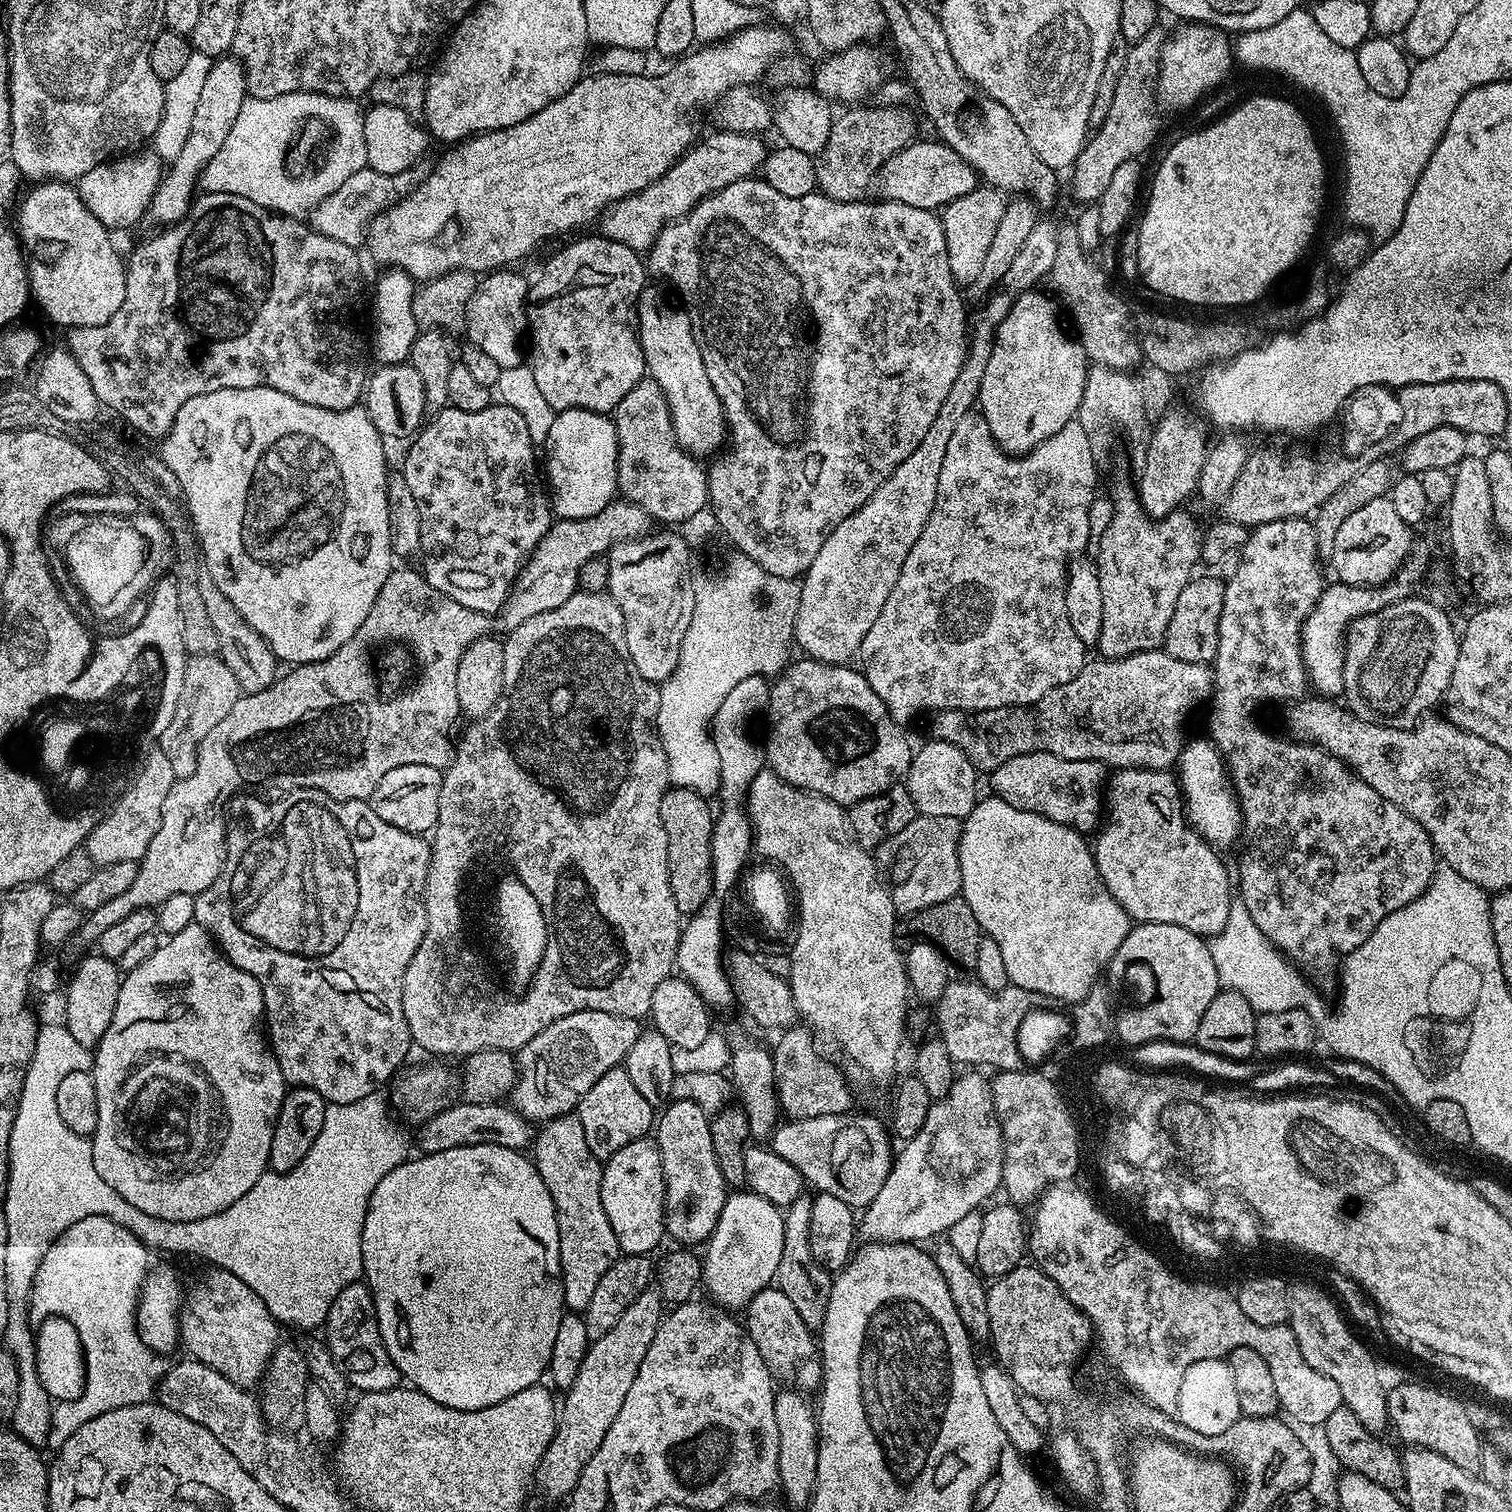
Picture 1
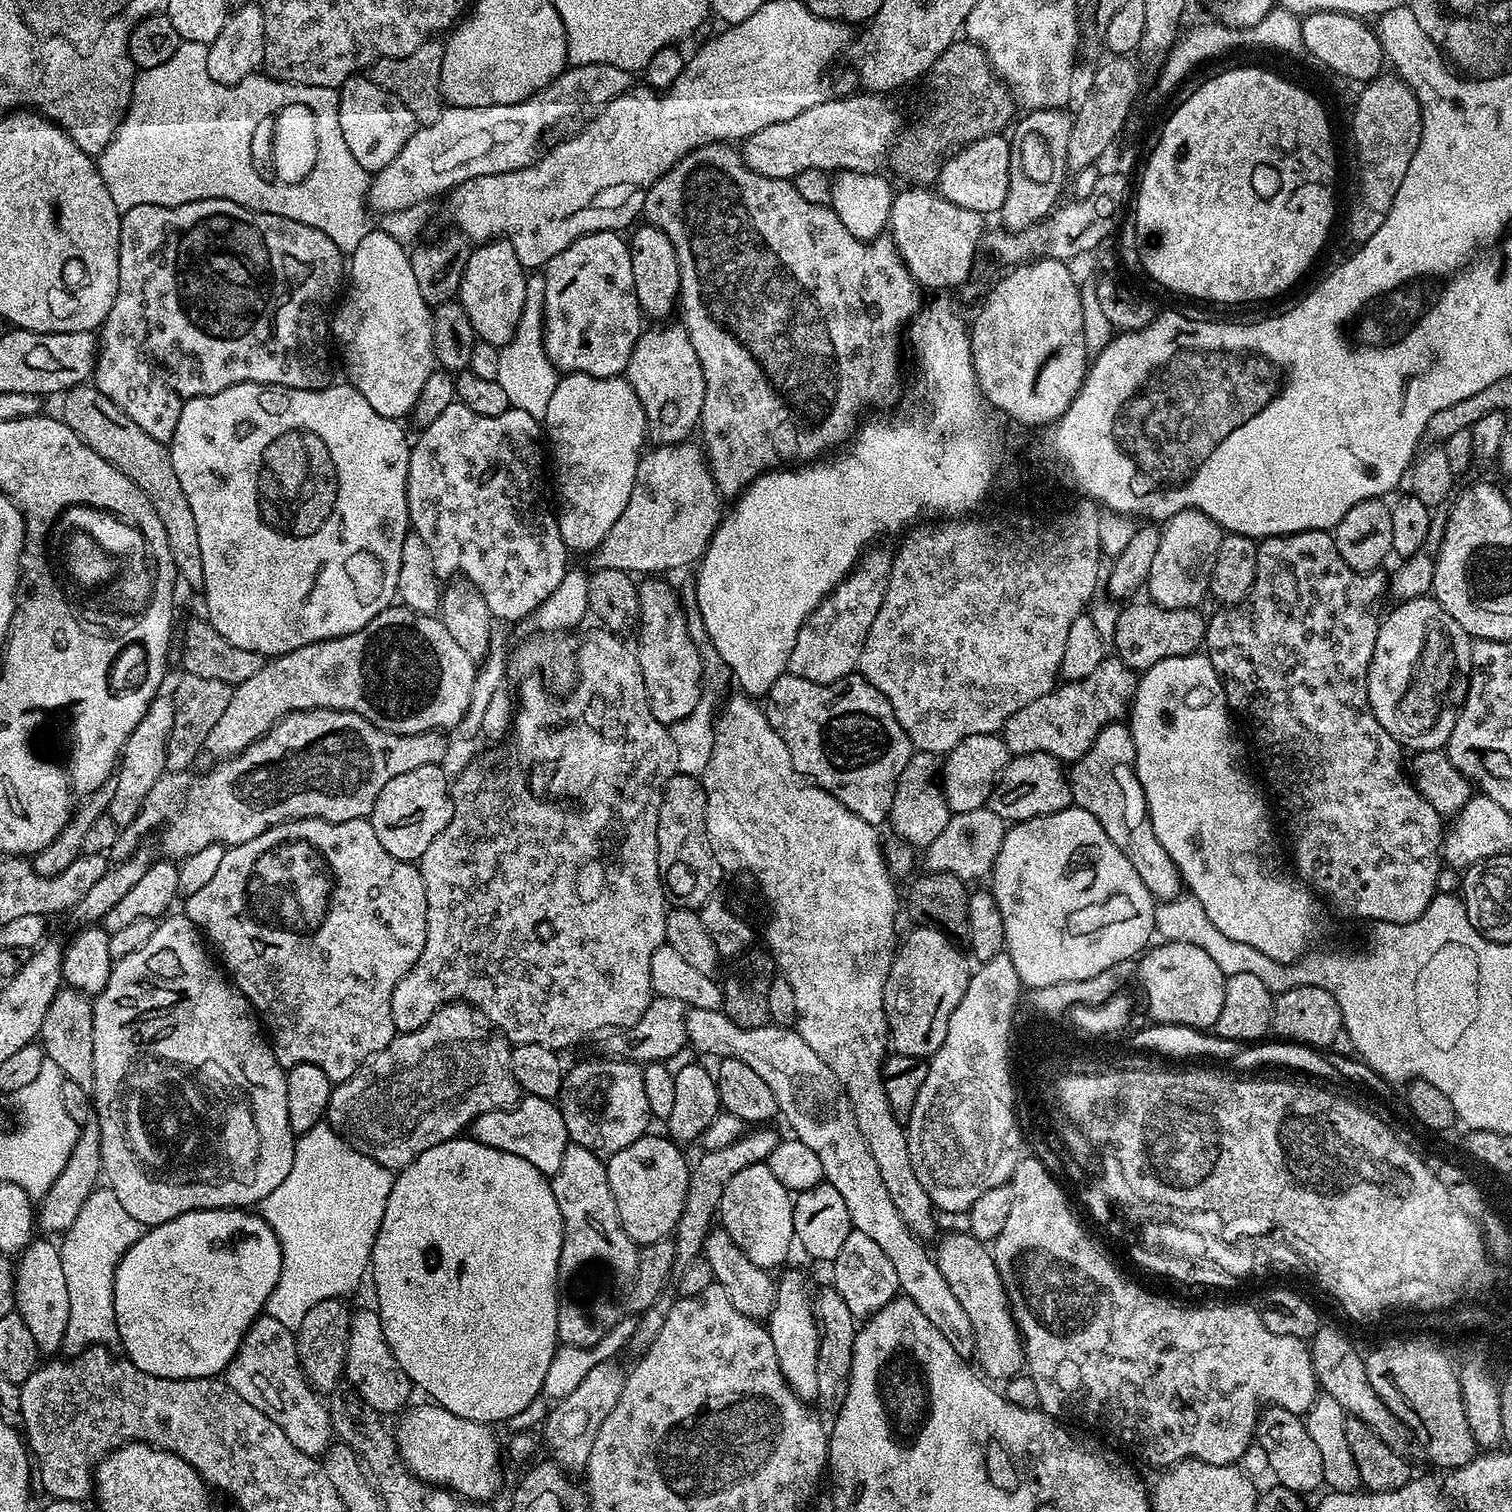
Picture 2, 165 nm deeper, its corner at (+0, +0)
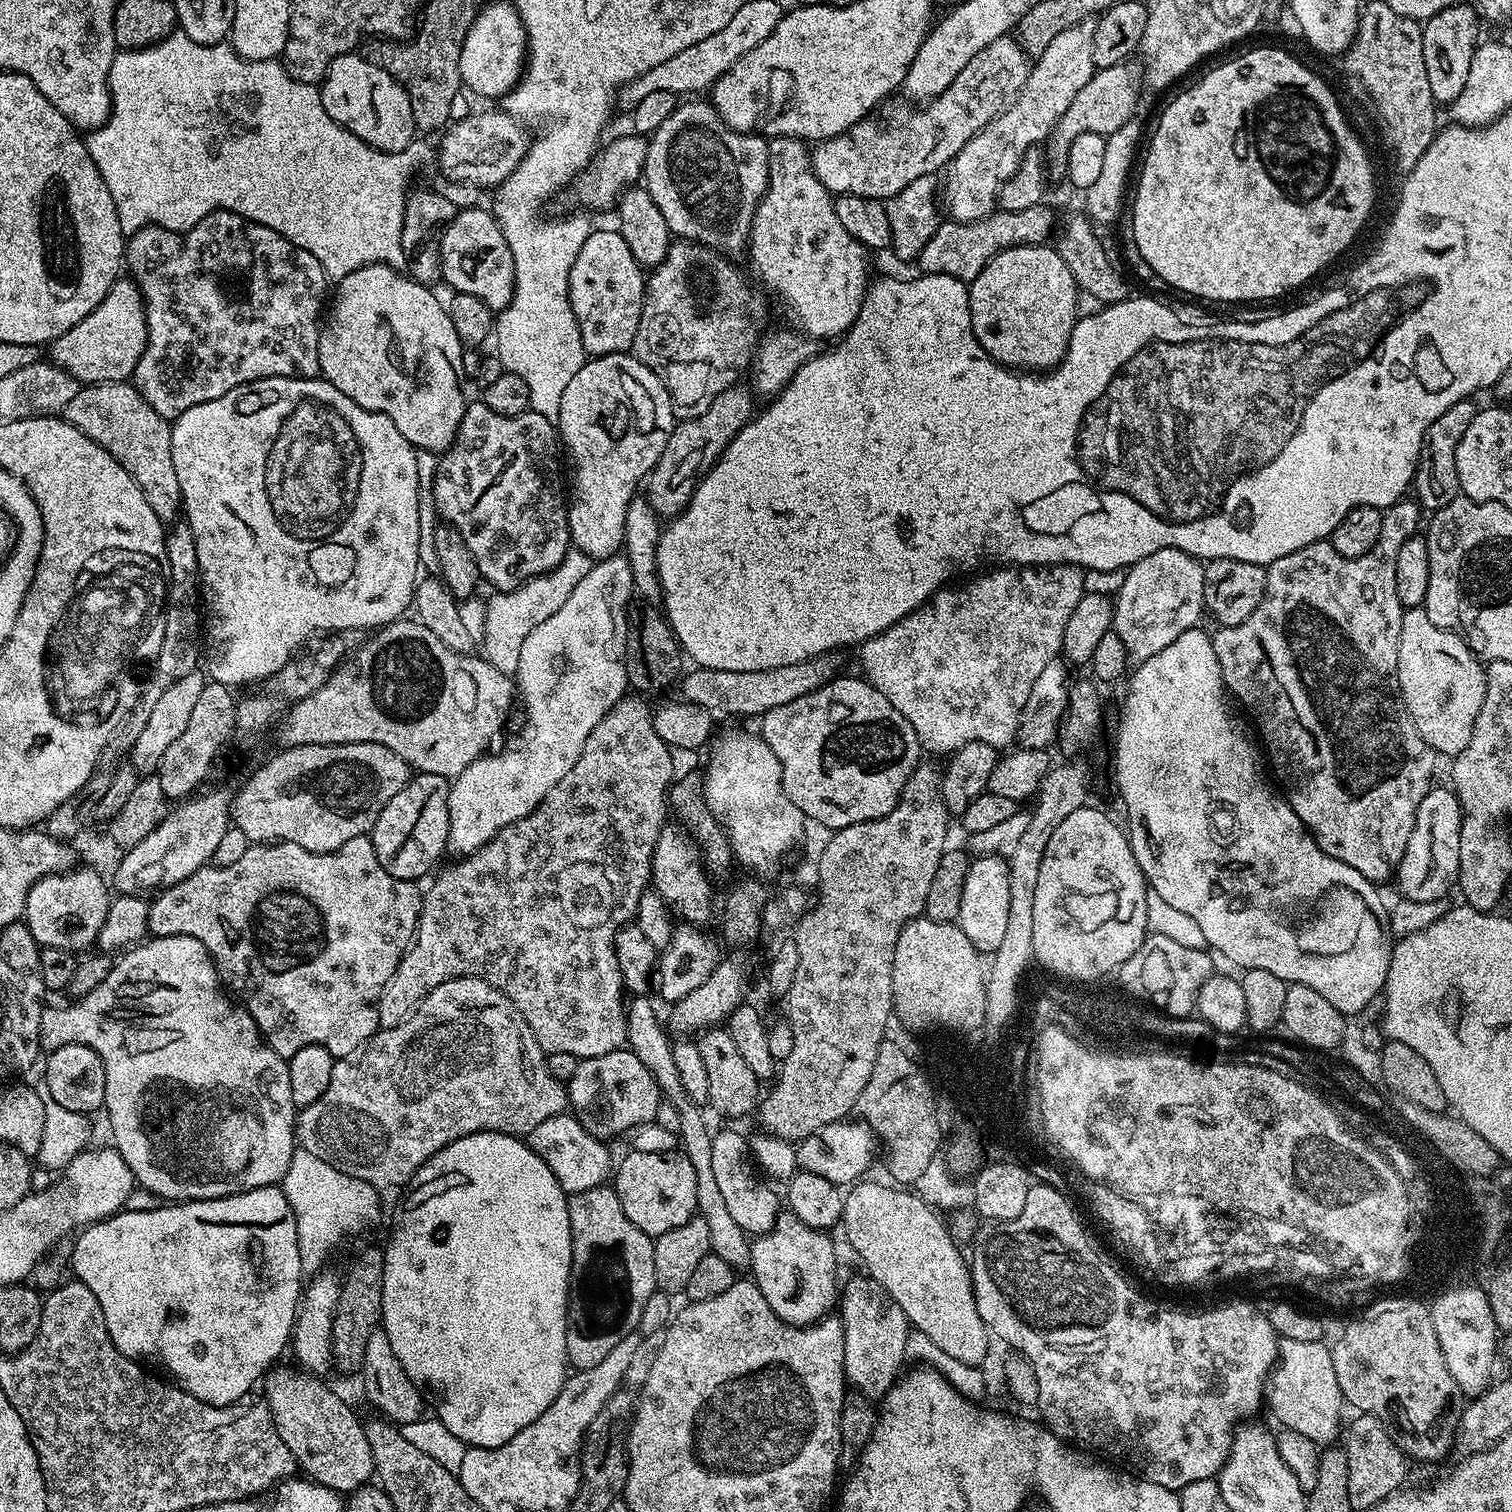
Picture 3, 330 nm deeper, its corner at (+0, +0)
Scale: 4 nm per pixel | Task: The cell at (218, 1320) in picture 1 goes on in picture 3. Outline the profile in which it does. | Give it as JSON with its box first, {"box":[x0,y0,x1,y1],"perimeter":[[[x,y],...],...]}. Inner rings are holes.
{"box":[262,1366,376,1494],"perimeter":[[[296,1366],[280,1367],[273,1367],[265,1375],[262,1381],[262,1396],[267,1400],[268,1409],[272,1412],[278,1438],[286,1442],[290,1454],[296,1459],[299,1471],[307,1479],[341,1494],[351,1494],[354,1489],[365,1487],[373,1479],[376,1463],[372,1457],[370,1442],[366,1442],[364,1424],[356,1417],[355,1410],[334,1389],[327,1388],[319,1375],[312,1375]]]}

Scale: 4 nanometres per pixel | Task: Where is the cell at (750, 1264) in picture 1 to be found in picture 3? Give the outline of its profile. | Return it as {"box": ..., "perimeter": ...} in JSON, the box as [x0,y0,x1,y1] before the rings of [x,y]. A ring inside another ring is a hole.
{"box":[712,1128,782,1237],"perimeter":[[[732,1128],[717,1131],[712,1138],[712,1169],[716,1175],[720,1193],[724,1195],[730,1215],[742,1230],[753,1237],[761,1236],[774,1226],[782,1211],[782,1200],[776,1197],[773,1185],[758,1171],[753,1155],[749,1149],[749,1141],[740,1132]]]}

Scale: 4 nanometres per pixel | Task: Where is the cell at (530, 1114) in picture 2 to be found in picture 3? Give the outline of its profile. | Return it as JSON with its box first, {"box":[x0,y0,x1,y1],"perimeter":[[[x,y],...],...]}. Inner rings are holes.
{"box":[526,1115,614,1193],"perimeter":[[[575,1115],[546,1118],[546,1122],[534,1126],[534,1130],[527,1133],[526,1142],[550,1166],[550,1170],[554,1170],[554,1178],[558,1178],[566,1193],[585,1192],[607,1185],[613,1175],[614,1159],[608,1153],[609,1145],[584,1129]]]}

